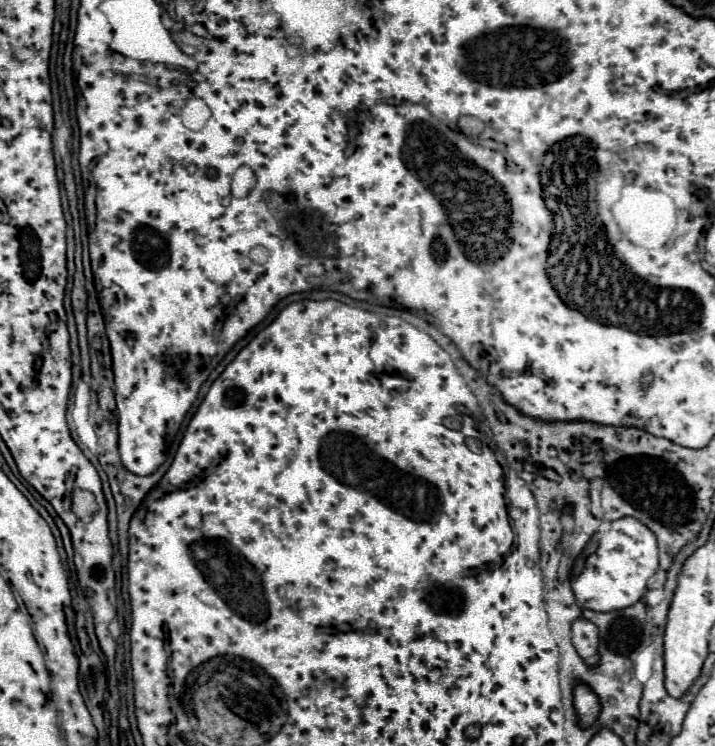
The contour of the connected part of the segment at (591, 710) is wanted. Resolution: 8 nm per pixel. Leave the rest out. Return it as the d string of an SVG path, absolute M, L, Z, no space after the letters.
M576 684L576 688L574 688L574 706L576 706L578 718L580 718L580 726L584 726L584 728L590 726L600 712L598 698L594 696L594 692L588 686L582 686L582 684Z

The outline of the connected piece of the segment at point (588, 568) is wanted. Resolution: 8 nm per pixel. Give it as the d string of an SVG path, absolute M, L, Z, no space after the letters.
M620 518L610 524L608 532L596 532L596 548L590 552L582 564L582 570L572 578L572 592L582 608L612 612L636 604L646 588L648 580L658 570L658 546L654 534L638 524L634 518Z

